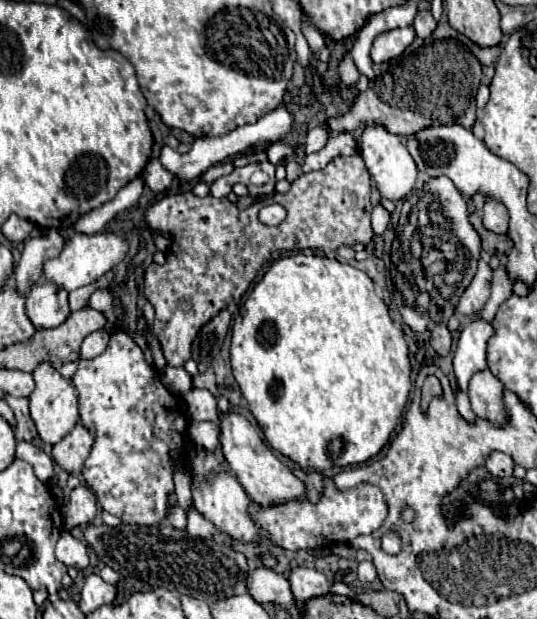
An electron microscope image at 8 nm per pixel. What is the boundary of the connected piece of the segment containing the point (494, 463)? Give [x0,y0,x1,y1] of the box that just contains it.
[485,453,515,479]

